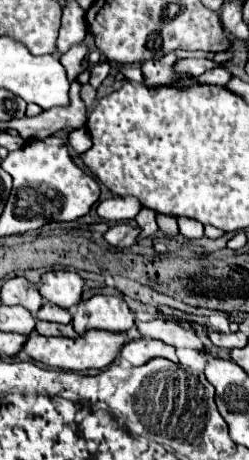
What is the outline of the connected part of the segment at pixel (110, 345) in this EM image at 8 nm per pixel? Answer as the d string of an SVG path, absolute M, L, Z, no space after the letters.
M35 331L27 335L27 341L21 349L21 355L27 355L31 361L43 363L51 369L65 369L65 371L87 371L87 369L103 369L107 367L117 355L123 343L127 343L129 337L125 333L109 333L109 331L87 331L79 339L67 339L67 337L43 337Z

